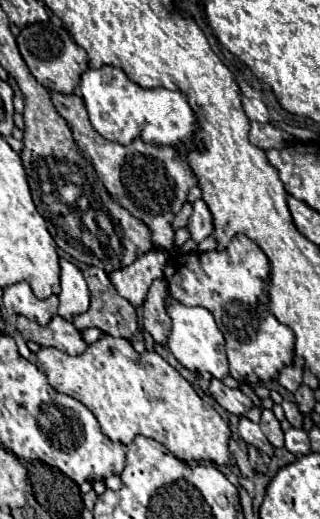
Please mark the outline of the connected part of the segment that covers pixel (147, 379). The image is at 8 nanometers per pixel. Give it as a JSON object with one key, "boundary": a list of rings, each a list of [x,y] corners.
{"boundary":[[[102,335],[80,355],[68,355],[52,347],[40,347],[38,363],[58,393],[82,401],[98,419],[100,429],[112,441],[130,445],[136,435],[162,443],[174,457],[226,465],[230,461],[228,423],[210,407],[194,387],[156,351],[138,353],[128,339]]]}

